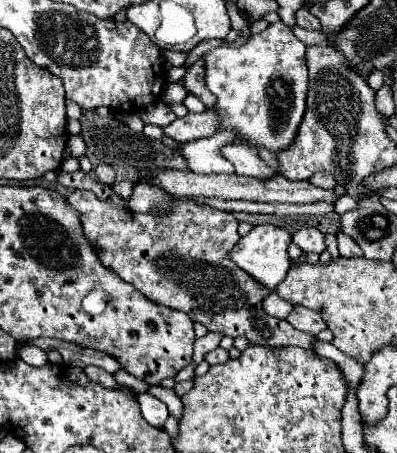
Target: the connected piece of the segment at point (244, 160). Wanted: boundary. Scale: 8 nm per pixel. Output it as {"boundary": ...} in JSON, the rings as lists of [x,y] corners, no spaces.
{"boundary":[[[225,145],[221,149],[221,153],[223,153],[223,157],[227,157],[235,165],[237,175],[257,177],[257,179],[275,177],[275,171],[269,165],[265,165],[261,161],[261,157],[257,153],[253,153],[253,149],[245,147],[245,145]]]}

